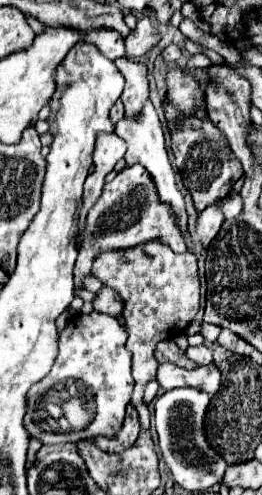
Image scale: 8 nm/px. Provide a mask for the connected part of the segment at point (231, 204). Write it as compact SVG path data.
M232 195L232 197L226 197L220 205L224 209L224 217L226 219L234 219L242 213L242 197L240 195Z

